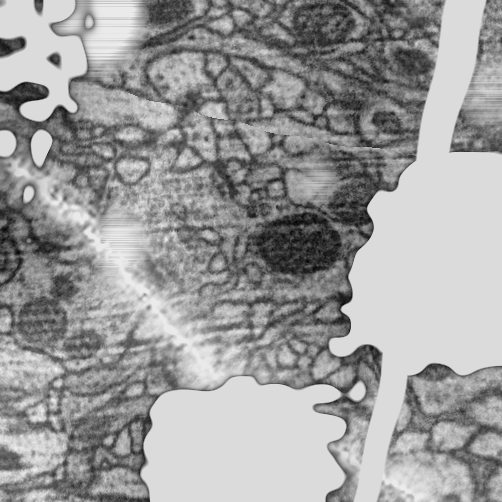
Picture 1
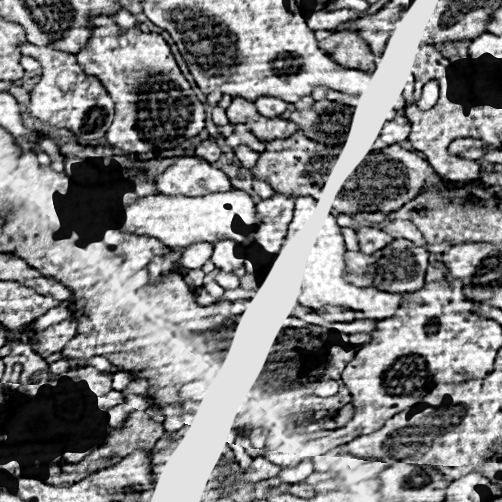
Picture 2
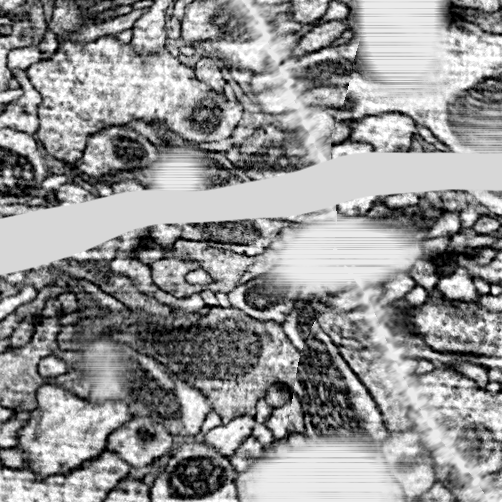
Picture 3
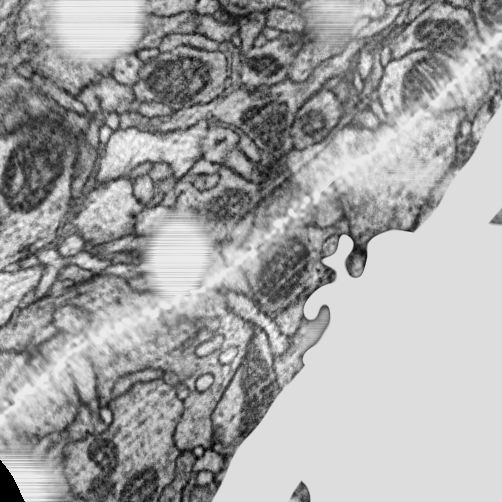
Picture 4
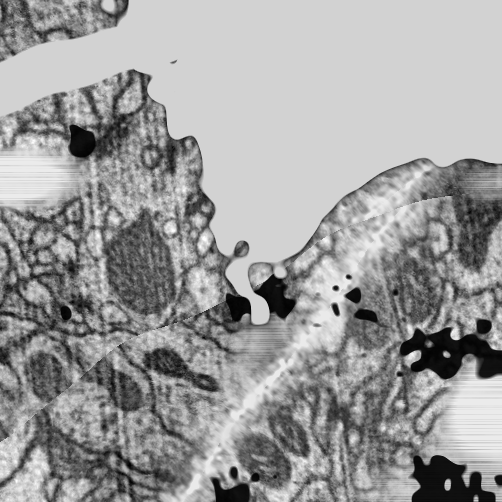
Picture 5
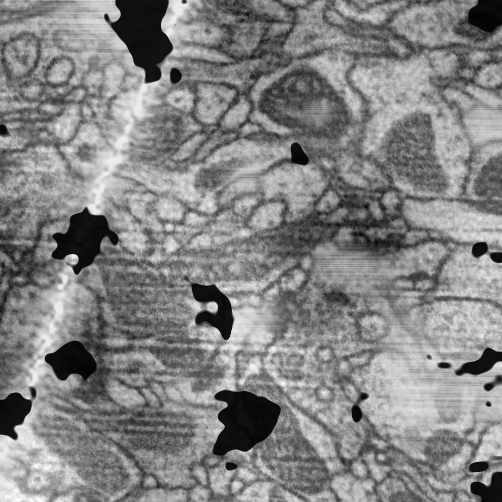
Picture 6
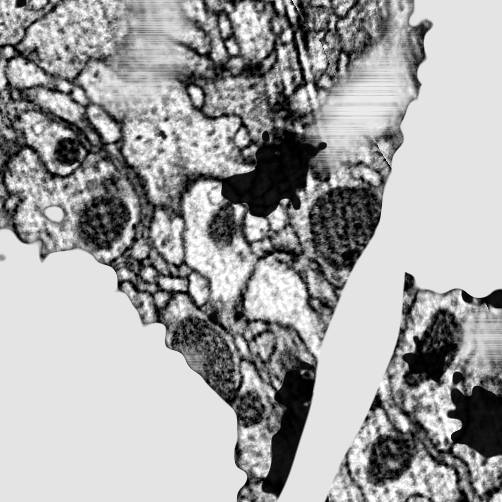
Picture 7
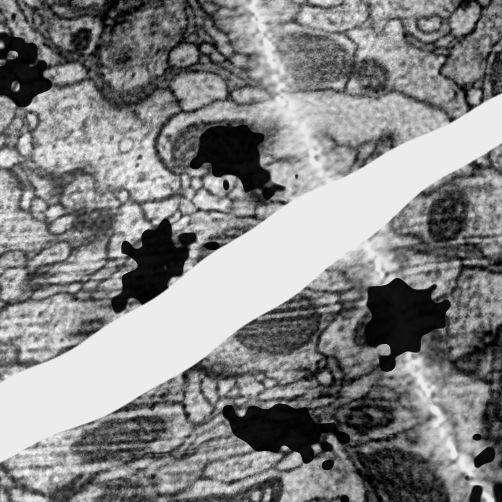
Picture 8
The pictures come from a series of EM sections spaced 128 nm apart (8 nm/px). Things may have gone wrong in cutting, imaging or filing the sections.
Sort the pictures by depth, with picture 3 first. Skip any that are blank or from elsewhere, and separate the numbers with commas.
3, 6, 4, 1, 5, 2, 7, 8

